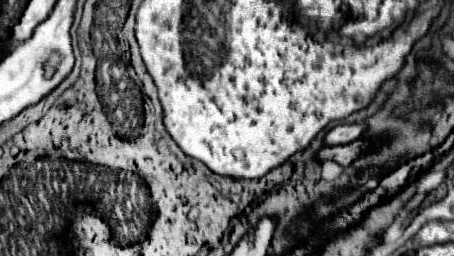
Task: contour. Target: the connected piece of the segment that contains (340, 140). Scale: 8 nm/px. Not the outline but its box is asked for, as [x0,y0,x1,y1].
[324,124,368,146]

